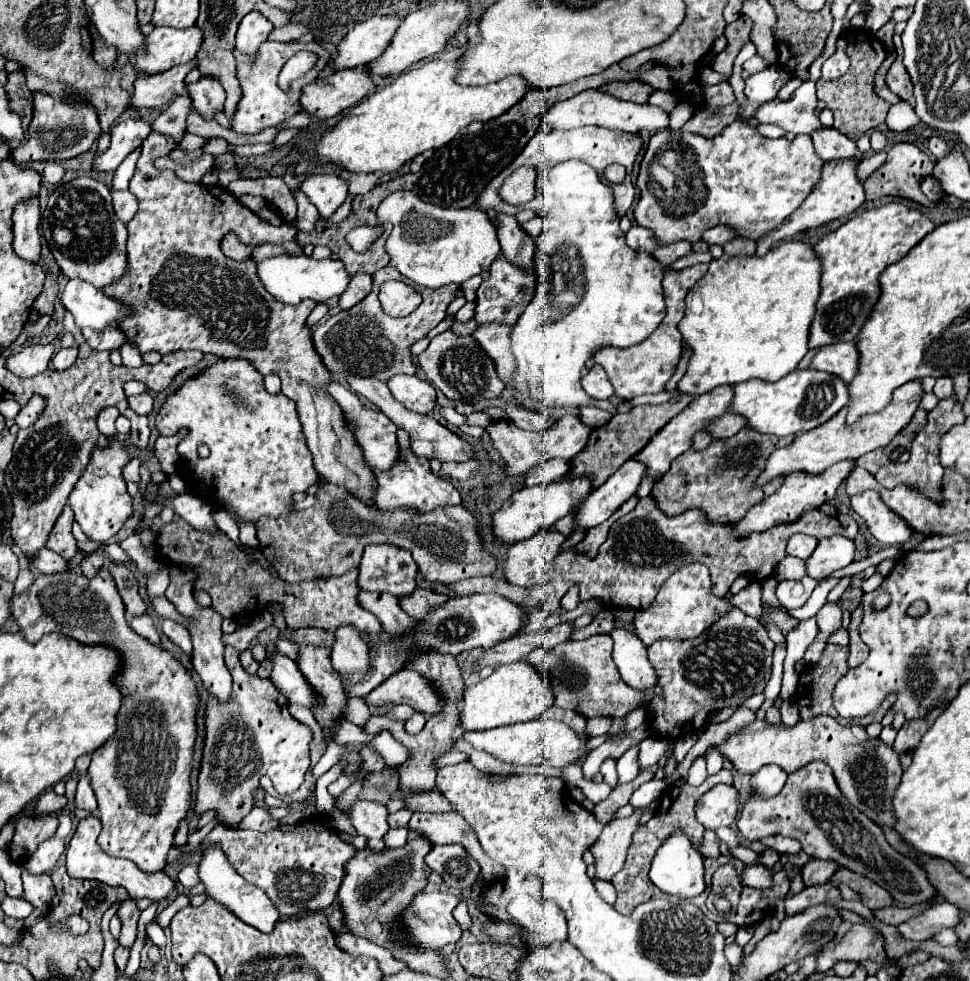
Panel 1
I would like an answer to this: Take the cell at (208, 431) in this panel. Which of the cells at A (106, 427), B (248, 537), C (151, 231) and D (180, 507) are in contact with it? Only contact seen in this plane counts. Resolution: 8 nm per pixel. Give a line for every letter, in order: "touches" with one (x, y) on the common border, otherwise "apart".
A: apart
B: touches (247, 521)
C: touches (303, 433)
D: touches (202, 496)

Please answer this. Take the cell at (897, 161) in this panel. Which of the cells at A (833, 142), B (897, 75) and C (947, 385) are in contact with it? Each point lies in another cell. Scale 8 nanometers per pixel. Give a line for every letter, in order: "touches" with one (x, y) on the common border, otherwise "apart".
A: apart
B: apart
C: apart

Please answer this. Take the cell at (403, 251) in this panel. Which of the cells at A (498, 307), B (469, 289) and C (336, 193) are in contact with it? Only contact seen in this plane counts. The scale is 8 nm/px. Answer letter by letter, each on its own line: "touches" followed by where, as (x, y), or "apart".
A: touches (493, 260)
B: touches (469, 278)
C: apart

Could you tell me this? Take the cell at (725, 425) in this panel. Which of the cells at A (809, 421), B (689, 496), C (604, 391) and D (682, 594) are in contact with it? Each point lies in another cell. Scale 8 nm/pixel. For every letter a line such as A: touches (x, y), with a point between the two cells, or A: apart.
A: touches (740, 414)
B: touches (731, 435)
C: apart
D: apart

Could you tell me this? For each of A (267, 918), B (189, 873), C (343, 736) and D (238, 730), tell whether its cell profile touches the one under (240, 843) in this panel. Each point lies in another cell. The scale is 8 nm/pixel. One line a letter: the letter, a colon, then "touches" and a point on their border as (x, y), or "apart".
A: touches (243, 876)
B: apart
C: apart
D: touches (229, 825)

